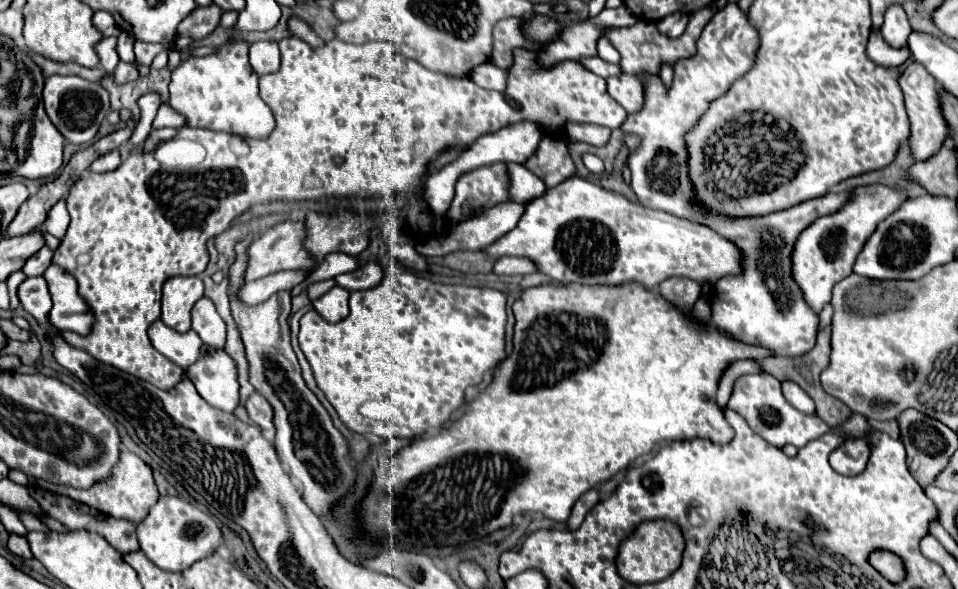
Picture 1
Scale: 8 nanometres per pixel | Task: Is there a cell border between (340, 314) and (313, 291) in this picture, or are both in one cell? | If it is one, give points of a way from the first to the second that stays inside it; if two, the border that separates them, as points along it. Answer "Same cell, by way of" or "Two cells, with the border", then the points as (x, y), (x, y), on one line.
Two cells, with the border (312, 301), (316, 301), (320, 296), (323, 296), (337, 285)

